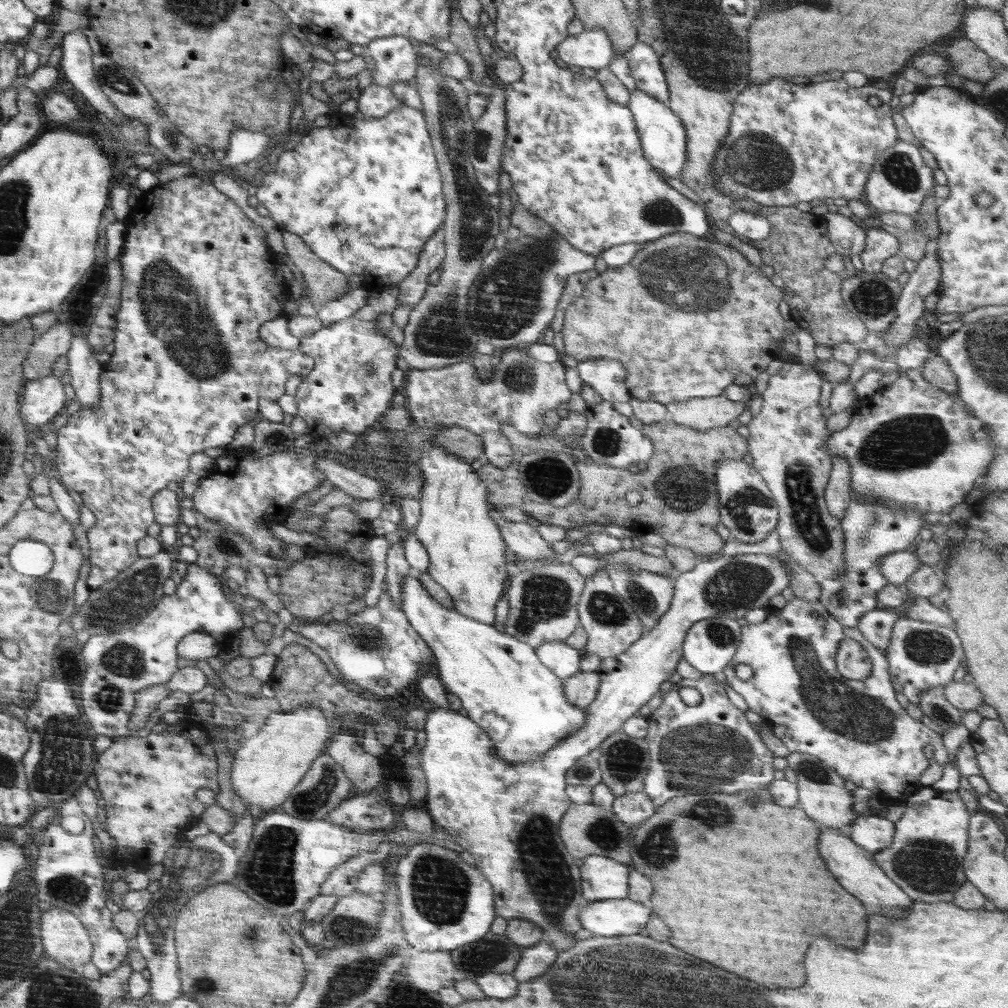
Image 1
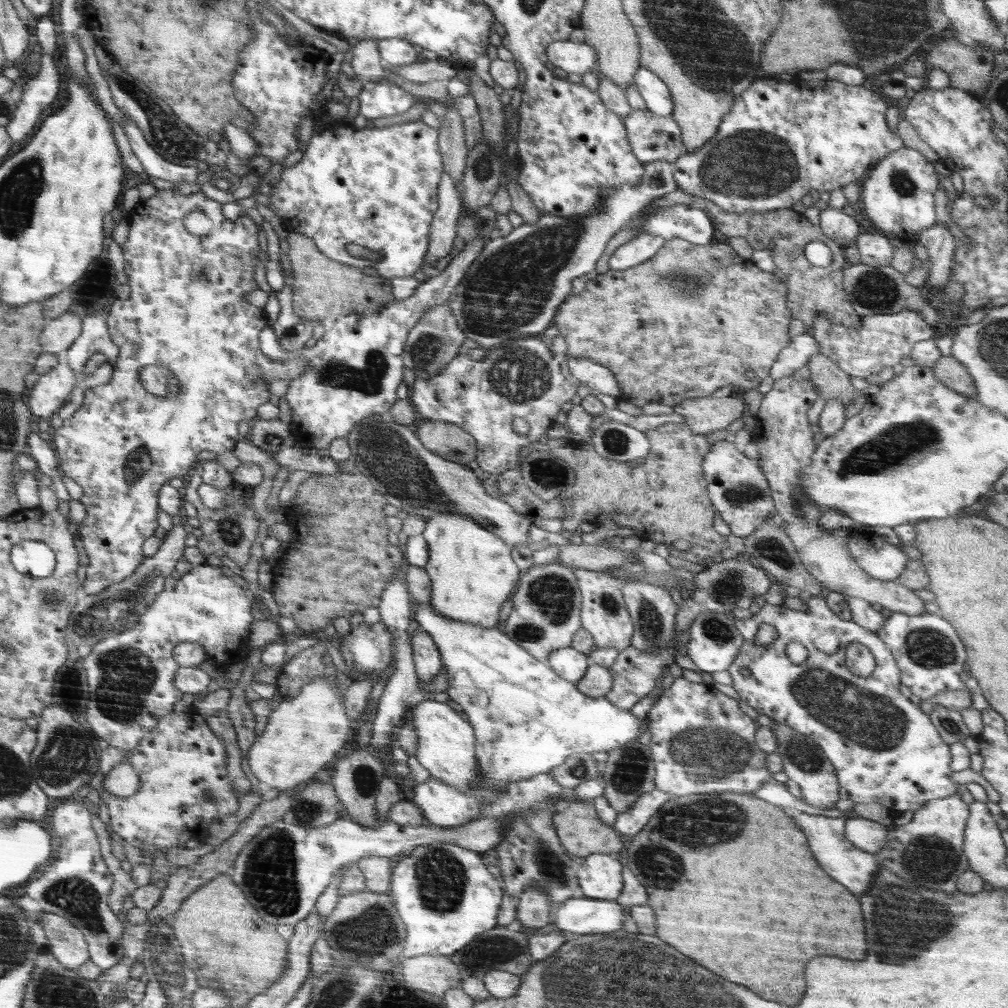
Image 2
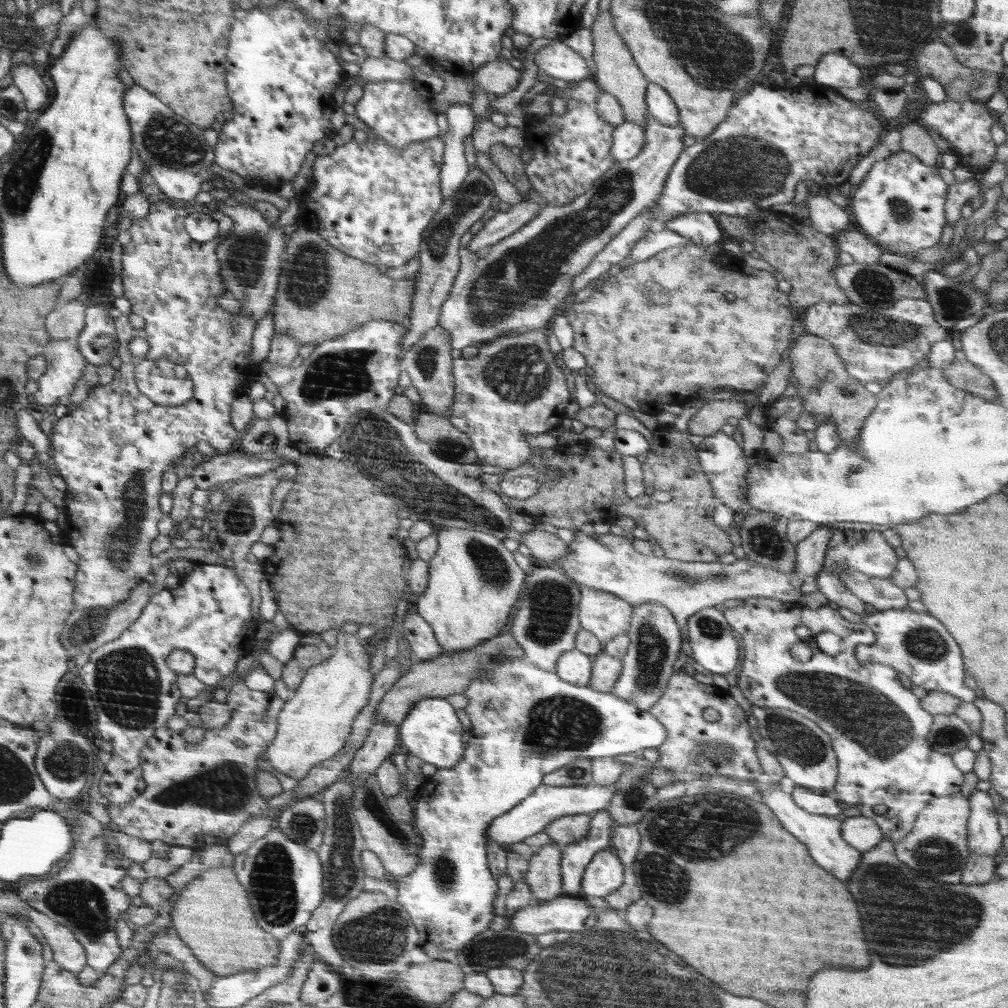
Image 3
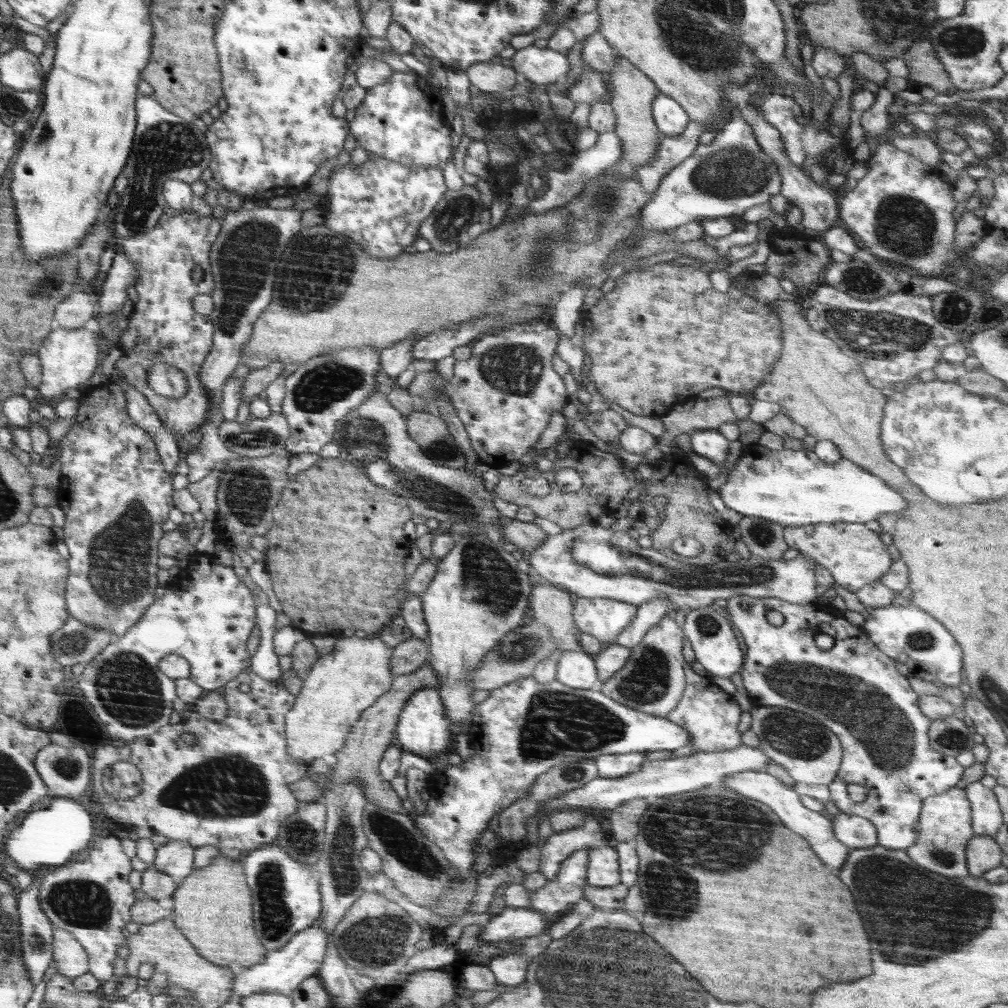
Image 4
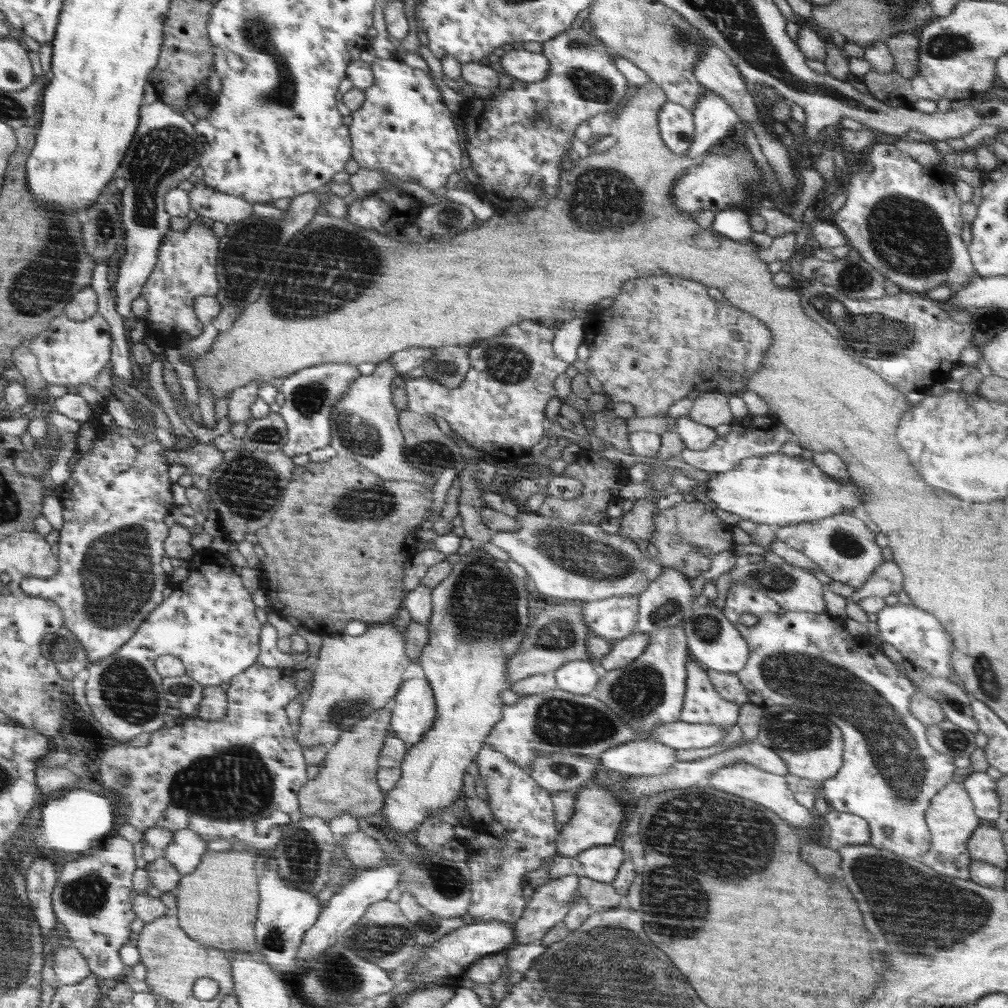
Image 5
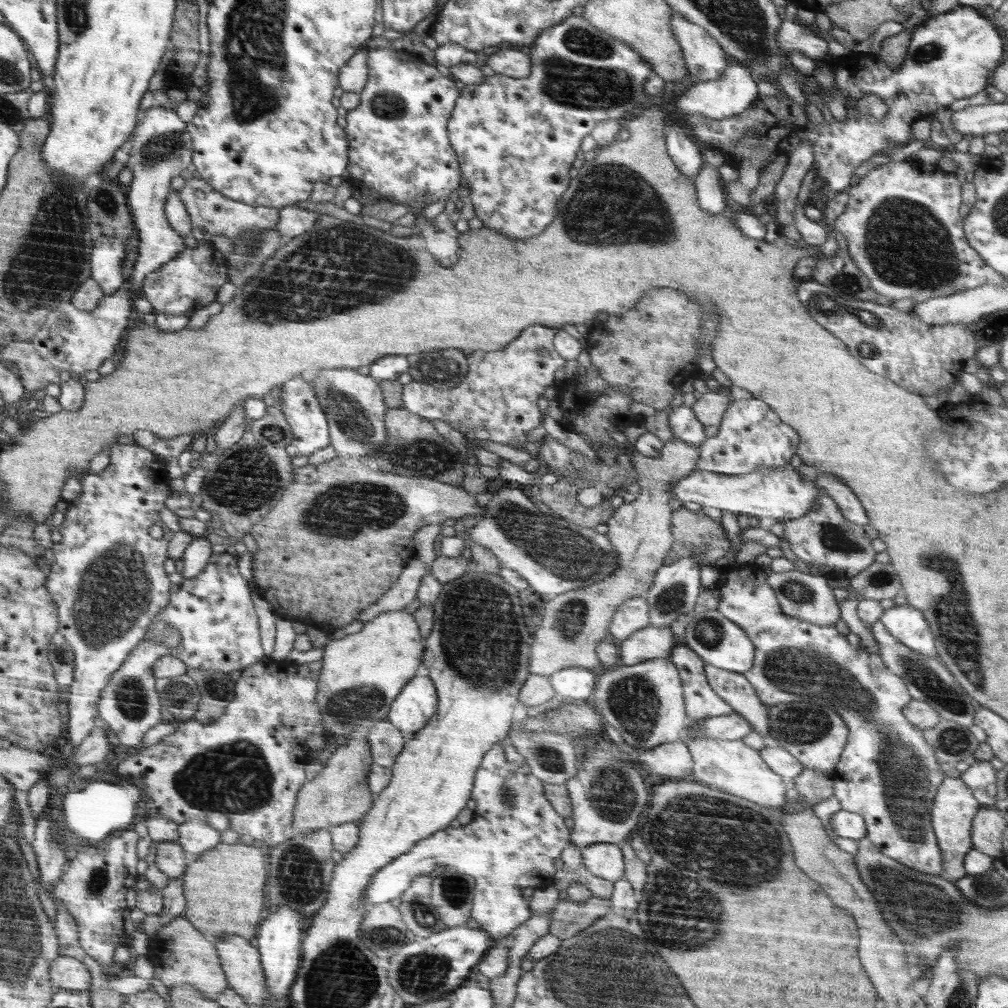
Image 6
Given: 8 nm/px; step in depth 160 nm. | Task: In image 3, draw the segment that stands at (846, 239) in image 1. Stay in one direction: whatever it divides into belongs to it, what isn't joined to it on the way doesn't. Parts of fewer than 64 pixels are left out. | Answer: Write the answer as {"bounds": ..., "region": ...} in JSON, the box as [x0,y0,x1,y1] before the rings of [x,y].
{"bounds":[806,196,854,236],"region":[[[810,196],[806,198],[808,218],[818,232],[834,236],[843,230],[854,228],[850,216],[843,208],[831,202],[828,197]]]}

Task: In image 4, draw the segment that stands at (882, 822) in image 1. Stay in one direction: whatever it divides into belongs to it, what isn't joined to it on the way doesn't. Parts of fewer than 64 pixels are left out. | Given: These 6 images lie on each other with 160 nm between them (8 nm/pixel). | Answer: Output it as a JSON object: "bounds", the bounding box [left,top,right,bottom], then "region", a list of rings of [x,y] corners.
{"bounds":[833,813,877,849],"region":[[[840,813],[833,817],[834,836],[851,849],[868,849],[877,844],[877,828],[866,818]]]}

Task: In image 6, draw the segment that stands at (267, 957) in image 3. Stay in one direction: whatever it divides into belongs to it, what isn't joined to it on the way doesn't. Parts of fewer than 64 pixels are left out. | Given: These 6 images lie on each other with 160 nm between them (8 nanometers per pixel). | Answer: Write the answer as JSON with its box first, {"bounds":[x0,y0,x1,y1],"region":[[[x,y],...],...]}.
{"bounds":[180,842,266,940],"region":[[[220,842],[214,848],[203,852],[198,860],[188,863],[180,878],[186,899],[182,916],[188,919],[196,930],[210,938],[240,935],[251,940],[256,934],[256,928],[260,924],[260,912],[264,908],[264,884],[266,884],[266,858],[262,850],[240,842],[236,844]]]}

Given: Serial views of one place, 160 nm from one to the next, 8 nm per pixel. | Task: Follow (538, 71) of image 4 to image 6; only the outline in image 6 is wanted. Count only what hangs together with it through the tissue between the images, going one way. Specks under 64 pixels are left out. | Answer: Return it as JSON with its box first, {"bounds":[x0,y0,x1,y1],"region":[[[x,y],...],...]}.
{"bounds":[486,47,533,78],"region":[[[500,47],[486,58],[486,66],[498,75],[511,78],[526,78],[533,73],[533,60],[518,48]]]}

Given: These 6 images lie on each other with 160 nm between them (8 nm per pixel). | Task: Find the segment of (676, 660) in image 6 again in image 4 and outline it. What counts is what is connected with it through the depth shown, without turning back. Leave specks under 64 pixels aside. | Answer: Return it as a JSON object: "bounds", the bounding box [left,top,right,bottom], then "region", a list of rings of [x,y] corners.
{"bounds":[666,666,743,753],"region":[[[686,666],[685,671],[686,689],[681,697],[681,702],[666,718],[683,726],[689,732],[691,739],[687,745],[694,746],[696,753],[700,751],[732,750],[738,745],[742,745],[741,733],[738,731],[737,726],[740,722],[740,714],[743,711],[733,699],[733,696],[720,690],[716,684],[710,682],[711,677],[696,674],[690,666]]]}

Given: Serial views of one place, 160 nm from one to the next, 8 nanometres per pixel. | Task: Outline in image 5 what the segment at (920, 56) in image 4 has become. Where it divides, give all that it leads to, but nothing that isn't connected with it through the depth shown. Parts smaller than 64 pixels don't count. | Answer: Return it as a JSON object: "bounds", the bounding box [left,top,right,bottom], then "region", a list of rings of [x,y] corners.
{"bounds":[886,33,920,78],"region":[[[913,33],[895,34],[886,43],[894,58],[895,72],[902,78],[914,78],[920,70],[918,35]]]}

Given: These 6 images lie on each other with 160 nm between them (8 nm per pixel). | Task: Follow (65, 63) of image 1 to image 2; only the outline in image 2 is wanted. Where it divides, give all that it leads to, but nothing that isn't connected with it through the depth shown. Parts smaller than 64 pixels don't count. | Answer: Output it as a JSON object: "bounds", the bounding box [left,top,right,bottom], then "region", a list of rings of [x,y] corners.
{"bounds":[122,118,199,184],"region":[[[126,118],[122,129],[127,136],[132,152],[142,163],[146,180],[160,178],[160,180],[168,180],[168,182],[174,182],[174,184],[197,183],[199,171],[196,167],[182,166],[181,164],[174,164],[164,160],[146,142],[144,133],[128,118]]]}

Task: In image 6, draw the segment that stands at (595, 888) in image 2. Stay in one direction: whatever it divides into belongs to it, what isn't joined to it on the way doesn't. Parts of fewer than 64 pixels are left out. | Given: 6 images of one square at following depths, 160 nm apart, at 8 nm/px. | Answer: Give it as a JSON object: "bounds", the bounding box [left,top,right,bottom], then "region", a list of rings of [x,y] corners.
{"bounds":[581,843,625,883],"region":[[[597,843],[581,847],[583,865],[592,874],[613,883],[625,872],[625,862],[622,862],[620,846],[614,843]]]}

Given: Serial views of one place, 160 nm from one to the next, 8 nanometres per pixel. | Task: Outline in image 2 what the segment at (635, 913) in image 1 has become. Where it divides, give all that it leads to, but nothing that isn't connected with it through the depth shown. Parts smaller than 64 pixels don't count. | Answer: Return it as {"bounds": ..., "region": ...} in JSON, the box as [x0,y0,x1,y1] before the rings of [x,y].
{"bounds":[550,896,630,934],"region":[[[584,896],[571,898],[560,905],[550,918],[556,928],[578,934],[598,934],[598,932],[614,932],[621,929],[625,922],[626,914],[630,914],[630,907],[626,908],[615,900],[591,899]]]}

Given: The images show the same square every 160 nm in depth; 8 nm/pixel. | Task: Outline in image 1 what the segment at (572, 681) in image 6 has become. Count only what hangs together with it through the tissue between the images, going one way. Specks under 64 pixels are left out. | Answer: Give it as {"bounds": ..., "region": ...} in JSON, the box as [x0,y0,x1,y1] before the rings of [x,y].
{"bounds":[535,641,581,682],"region":[[[564,641],[542,643],[535,650],[537,657],[550,667],[562,682],[574,677],[581,670],[580,650]]]}

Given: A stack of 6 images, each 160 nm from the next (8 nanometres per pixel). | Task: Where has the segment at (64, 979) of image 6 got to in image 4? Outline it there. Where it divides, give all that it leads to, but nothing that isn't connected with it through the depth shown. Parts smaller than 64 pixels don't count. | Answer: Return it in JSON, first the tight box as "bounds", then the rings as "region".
{"bounds":[53,927,89,979],"region":[[[53,927],[53,961],[62,976],[75,979],[89,972],[89,955],[73,934]]]}

